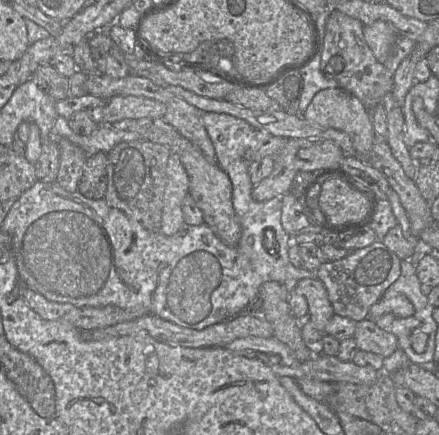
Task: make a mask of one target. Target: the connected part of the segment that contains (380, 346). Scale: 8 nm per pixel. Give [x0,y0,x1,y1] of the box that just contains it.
[353,319,398,358]

